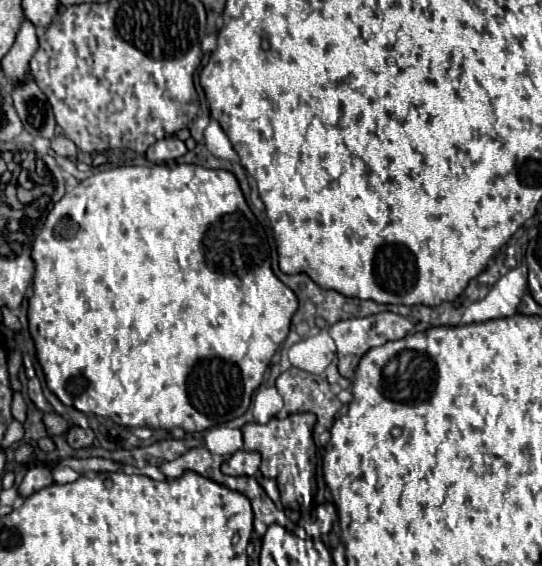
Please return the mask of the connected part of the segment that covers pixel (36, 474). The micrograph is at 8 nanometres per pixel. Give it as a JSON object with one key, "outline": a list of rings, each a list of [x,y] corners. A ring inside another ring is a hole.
{"outline":[[[38,464],[38,466],[28,468],[28,472],[26,472],[24,480],[22,480],[22,482],[20,482],[20,486],[18,486],[18,494],[26,498],[26,496],[34,494],[36,490],[46,488],[46,486],[50,486],[50,484],[54,484],[52,470],[50,470],[50,468],[46,468],[46,466],[42,466],[42,464]]]}

